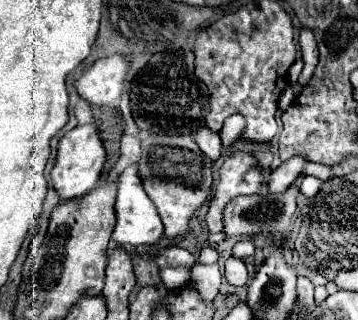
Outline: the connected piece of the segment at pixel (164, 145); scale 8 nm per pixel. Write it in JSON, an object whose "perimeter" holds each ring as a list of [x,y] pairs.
{"perimeter":[[[150,134],[142,140],[142,158],[138,162],[148,196],[152,198],[168,238],[182,238],[190,232],[190,218],[204,206],[212,190],[212,160],[202,156],[202,150],[192,136]]]}

